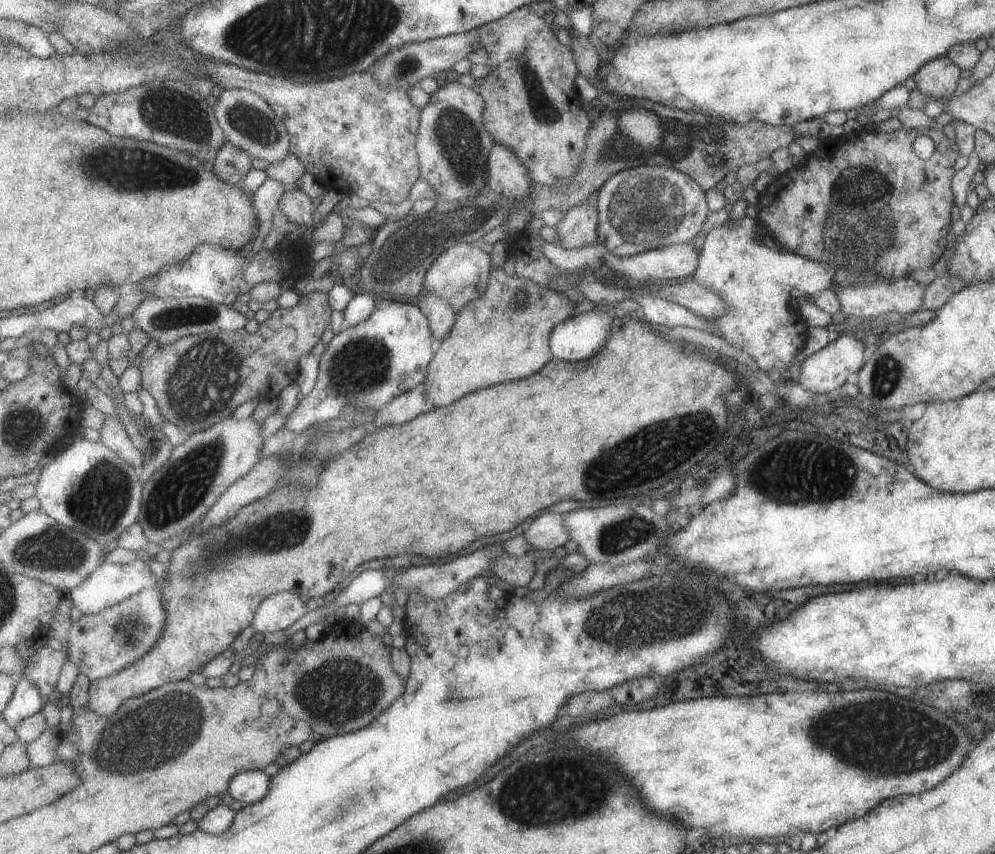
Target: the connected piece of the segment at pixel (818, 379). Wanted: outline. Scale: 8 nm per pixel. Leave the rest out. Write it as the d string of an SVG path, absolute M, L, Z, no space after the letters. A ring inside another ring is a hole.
M842 335L827 344L821 350L806 358L802 364L802 372L798 384L813 394L832 394L837 397L840 387L850 374L859 372L864 364L865 345L859 335Z

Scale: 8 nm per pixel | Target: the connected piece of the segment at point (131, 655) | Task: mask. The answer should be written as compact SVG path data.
M160 588L144 589L120 602L114 608L97 615L83 615L73 623L70 636L69 660L74 662L82 673L86 673L90 681L103 679L136 664L139 659L150 654L165 635L166 624L169 623L169 608L166 608L164 592Z

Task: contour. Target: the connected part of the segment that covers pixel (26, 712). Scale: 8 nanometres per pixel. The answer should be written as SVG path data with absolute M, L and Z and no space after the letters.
M23 675L20 677L18 686L16 686L16 694L14 694L12 702L3 714L4 719L9 726L16 729L28 717L42 712L46 702L47 699L40 690L40 684L36 680Z

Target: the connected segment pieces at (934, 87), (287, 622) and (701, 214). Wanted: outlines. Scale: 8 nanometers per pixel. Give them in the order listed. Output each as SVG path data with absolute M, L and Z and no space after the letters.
M940 56L930 60L913 78L924 95L944 99L956 93L961 71L948 56Z
M281 592L261 604L255 620L255 627L262 634L288 630L302 620L311 608L307 599L295 592Z
M642 165L613 175L598 190L596 210L597 242L620 258L692 242L710 214L705 191L690 176L659 165Z

